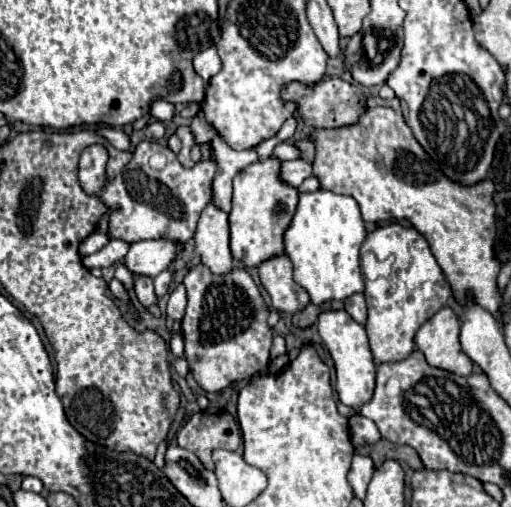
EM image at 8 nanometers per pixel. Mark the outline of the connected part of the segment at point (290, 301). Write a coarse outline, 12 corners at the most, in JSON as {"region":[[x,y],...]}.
{"region":[[274,255],[258,265],[272,307],[296,313],[308,293],[292,279],[288,257]]}

